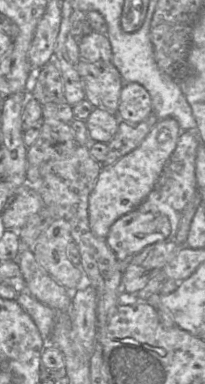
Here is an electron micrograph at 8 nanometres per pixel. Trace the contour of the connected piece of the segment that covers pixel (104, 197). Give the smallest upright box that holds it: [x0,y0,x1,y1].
[89,118,181,239]

